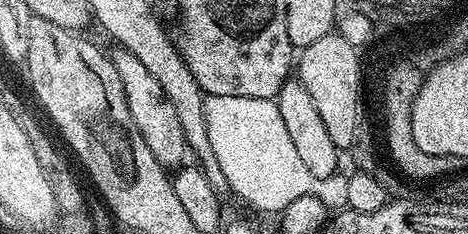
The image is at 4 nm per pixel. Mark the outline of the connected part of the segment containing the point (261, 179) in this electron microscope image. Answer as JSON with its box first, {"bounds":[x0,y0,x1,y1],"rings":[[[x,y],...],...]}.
{"bounds":[204,95,348,213],"rings":[[[209,95],[204,100],[206,109],[206,133],[210,133],[210,145],[214,149],[214,157],[226,177],[231,194],[245,199],[252,207],[260,211],[276,211],[283,213],[290,201],[298,201],[298,197],[316,195],[330,209],[348,207],[346,201],[347,178],[337,173],[330,177],[314,177],[310,169],[298,157],[298,149],[290,141],[290,133],[286,129],[286,121],[282,121],[282,113],[275,99],[251,99],[250,97],[218,97]]]}

